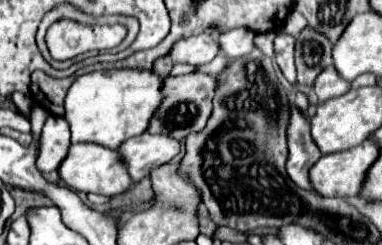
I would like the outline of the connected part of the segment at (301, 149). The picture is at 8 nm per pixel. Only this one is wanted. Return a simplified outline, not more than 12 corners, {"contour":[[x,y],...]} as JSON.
{"contour":[[297,109],[289,119],[287,173],[295,185],[315,191],[309,169],[321,151],[309,121]]}

